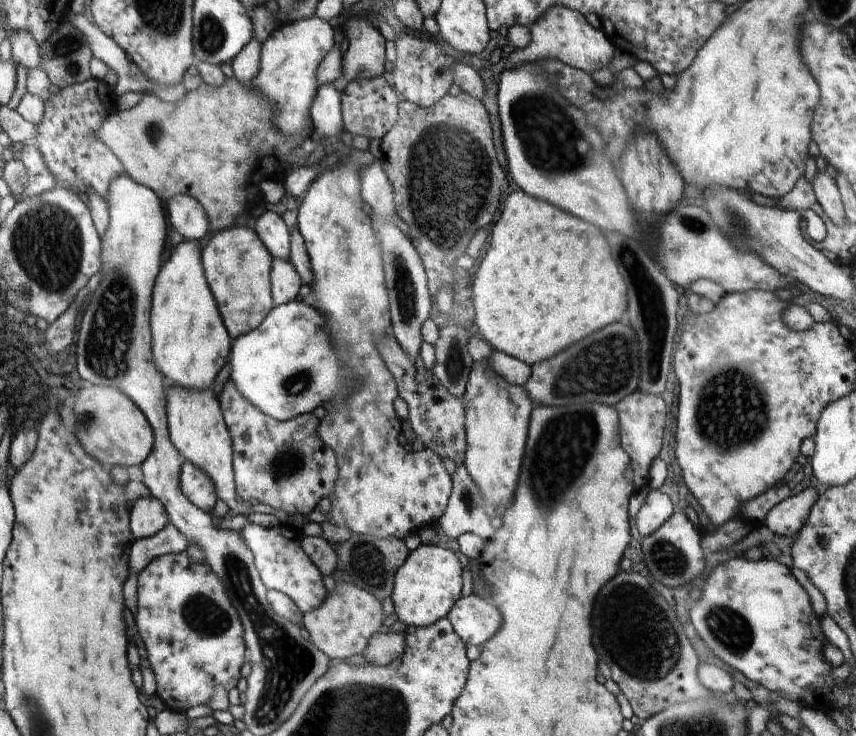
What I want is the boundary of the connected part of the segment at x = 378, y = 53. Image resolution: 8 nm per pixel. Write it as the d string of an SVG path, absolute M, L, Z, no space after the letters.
M348 19L343 27L348 35L348 51L343 57L343 69L351 78L381 78L385 73L385 38L364 20Z

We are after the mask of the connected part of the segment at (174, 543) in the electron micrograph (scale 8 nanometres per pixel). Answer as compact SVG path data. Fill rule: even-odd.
M168 523L168 526L164 526L158 534L154 534L150 538L140 538L132 544L130 568L134 574L130 575L138 576L154 558L166 554L180 554L186 551L188 546L188 540L176 530L176 526Z

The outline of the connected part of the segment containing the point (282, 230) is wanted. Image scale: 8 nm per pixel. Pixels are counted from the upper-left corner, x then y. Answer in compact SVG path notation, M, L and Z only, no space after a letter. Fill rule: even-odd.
M264 209L252 225L271 258L289 260L290 234L282 217L271 210Z

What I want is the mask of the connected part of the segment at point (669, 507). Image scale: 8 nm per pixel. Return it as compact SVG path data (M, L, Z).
M650 489L644 504L637 512L634 526L643 538L650 536L672 516L674 508L666 494L662 494L659 489Z

